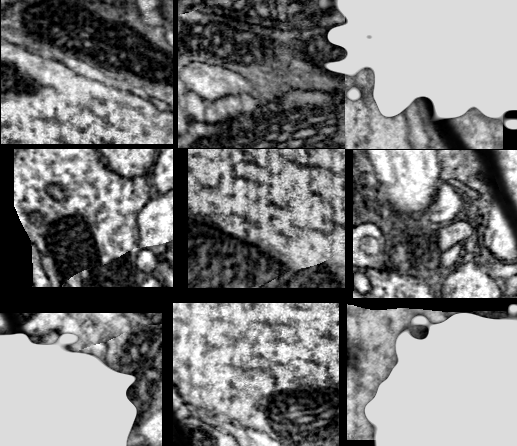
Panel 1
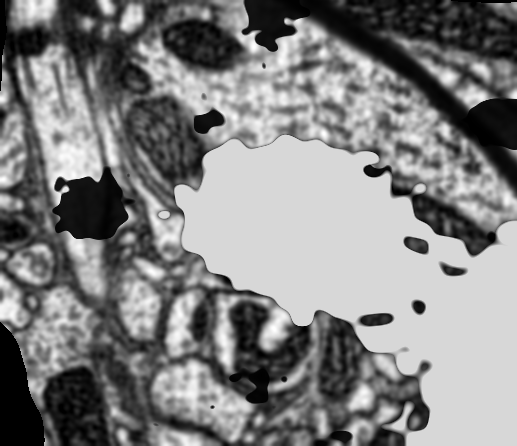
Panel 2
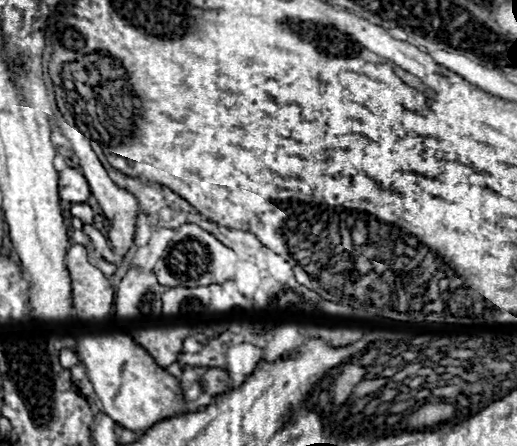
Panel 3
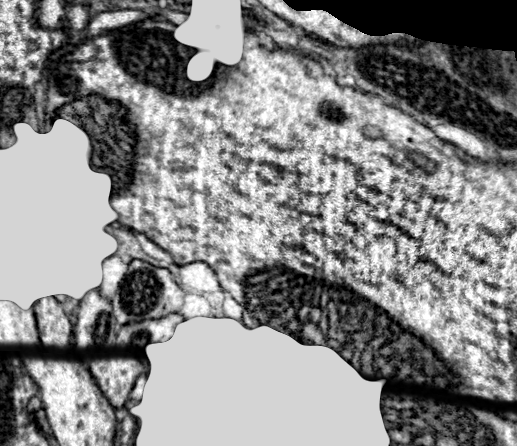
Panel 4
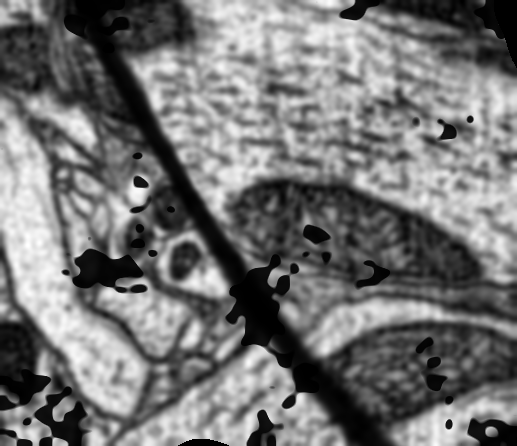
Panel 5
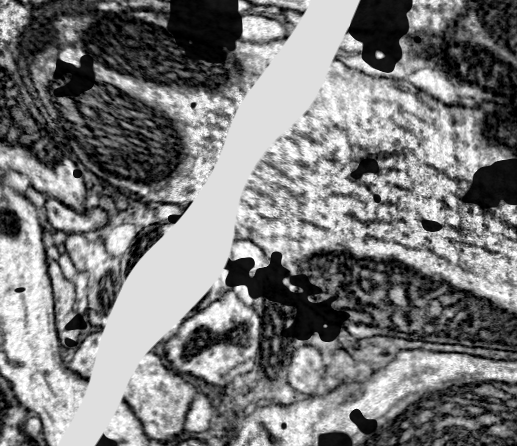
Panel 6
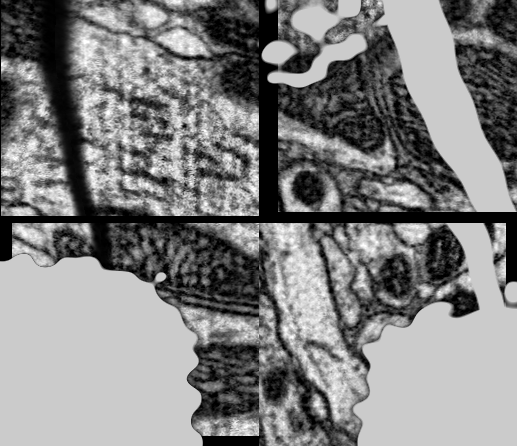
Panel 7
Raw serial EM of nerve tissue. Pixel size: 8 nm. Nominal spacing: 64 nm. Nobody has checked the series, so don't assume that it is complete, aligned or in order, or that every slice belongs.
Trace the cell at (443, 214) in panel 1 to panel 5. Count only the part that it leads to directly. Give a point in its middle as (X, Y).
(67, 152)

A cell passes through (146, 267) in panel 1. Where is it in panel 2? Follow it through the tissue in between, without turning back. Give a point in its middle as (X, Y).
(125, 439)

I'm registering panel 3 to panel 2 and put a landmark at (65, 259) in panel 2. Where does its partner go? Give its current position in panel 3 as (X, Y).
(10, 224)

